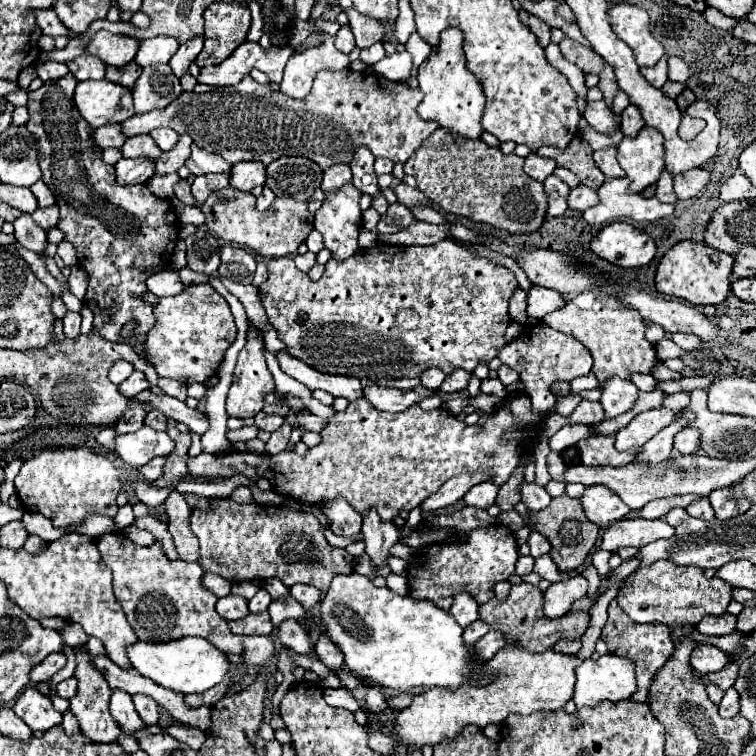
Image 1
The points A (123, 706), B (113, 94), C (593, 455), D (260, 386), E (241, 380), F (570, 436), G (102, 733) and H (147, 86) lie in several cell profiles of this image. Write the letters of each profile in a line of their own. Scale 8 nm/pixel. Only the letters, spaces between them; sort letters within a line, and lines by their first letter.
A
B
C
D E
F
G
H

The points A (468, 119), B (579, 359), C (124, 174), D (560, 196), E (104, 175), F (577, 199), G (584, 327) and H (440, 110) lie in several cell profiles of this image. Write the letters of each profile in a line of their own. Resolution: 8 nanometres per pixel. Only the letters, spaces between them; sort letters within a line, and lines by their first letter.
A H
B
C
D
E
F
G

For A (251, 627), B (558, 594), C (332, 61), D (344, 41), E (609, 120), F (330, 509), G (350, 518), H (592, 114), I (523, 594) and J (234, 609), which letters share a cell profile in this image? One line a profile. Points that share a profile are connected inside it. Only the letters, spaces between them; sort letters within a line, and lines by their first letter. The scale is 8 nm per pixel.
A
B
C
D
E H
F G
I
J

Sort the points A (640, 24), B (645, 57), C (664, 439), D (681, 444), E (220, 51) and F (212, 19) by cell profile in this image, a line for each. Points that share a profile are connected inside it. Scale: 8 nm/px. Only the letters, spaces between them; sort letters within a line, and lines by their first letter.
A B
C
D
E F

